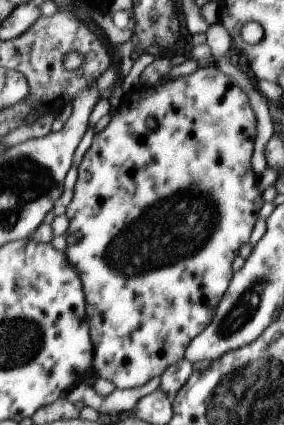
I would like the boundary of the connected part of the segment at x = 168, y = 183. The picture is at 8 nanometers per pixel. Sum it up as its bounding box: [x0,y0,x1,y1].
[64,65,265,389]

